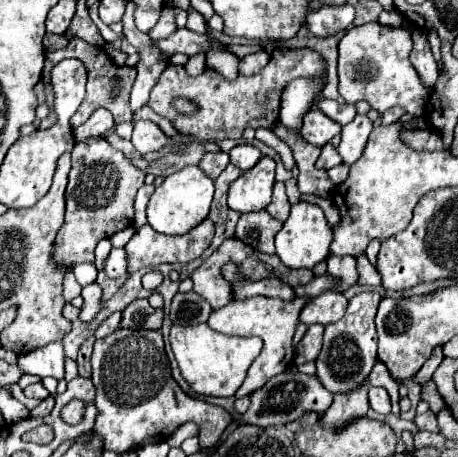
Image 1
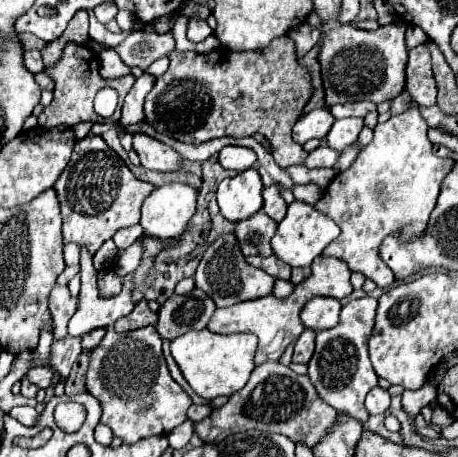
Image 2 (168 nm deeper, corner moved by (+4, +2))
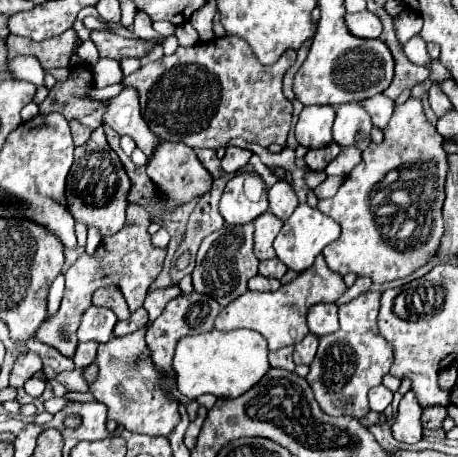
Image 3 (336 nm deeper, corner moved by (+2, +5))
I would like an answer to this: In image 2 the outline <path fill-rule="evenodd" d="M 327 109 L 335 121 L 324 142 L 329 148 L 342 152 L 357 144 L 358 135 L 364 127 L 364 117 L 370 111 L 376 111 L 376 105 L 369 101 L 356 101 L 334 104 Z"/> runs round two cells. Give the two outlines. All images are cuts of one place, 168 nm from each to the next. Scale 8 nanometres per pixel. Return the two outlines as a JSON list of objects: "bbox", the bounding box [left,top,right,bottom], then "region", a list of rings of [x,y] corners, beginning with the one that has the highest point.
[{"bbox":[327,101,376,119],"region":[[[369,101],[346,102],[327,107],[335,119],[365,117],[370,111],[376,111],[376,105]]]},{"bbox":[324,117,364,152],"region":[[[364,117],[335,119],[334,125],[324,140],[329,148],[337,152],[345,151],[350,145],[356,145],[358,135],[364,127]]]}]

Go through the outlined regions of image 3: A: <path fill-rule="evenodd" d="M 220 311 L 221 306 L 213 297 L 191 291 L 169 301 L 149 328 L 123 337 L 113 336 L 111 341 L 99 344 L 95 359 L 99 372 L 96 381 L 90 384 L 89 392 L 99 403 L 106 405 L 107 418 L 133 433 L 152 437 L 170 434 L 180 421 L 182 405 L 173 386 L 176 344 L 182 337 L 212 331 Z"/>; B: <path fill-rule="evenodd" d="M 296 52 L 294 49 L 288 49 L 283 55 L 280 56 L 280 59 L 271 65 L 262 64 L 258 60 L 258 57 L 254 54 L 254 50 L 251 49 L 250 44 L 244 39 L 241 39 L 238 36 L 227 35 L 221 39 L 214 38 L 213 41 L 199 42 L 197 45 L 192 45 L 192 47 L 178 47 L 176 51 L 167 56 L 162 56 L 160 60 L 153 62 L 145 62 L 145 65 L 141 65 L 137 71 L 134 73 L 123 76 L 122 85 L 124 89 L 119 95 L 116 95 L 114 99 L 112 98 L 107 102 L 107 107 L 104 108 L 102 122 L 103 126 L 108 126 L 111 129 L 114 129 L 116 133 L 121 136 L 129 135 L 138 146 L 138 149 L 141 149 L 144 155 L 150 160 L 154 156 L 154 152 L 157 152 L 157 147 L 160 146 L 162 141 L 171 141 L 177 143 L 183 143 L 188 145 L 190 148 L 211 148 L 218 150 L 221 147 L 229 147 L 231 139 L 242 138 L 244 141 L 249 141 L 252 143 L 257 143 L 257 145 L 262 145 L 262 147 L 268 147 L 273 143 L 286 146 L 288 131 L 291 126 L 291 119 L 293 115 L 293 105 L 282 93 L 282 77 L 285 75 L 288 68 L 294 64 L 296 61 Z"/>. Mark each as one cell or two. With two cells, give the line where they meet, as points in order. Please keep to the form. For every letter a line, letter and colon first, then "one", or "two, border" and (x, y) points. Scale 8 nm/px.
A: two, border (146, 329), (145, 345), (160, 377), (161, 389), (169, 400), (180, 405)
B: two, border (124, 88), (132, 87), (137, 93), (139, 109), (143, 120), (162, 140)

